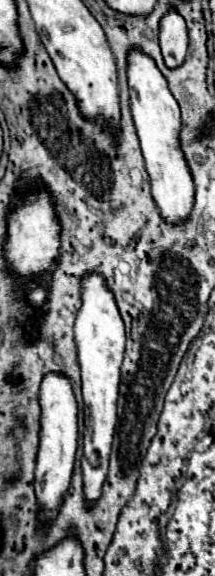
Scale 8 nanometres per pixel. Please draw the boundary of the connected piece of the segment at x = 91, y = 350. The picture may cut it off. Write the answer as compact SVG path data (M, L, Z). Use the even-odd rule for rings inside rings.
M96 273L82 279L82 307L76 317L74 337L78 347L78 361L82 369L82 397L84 397L84 455L80 461L84 499L88 505L98 501L108 473L108 457L116 427L116 399L120 385L120 365L124 359L124 323L116 301L108 291L104 279Z

